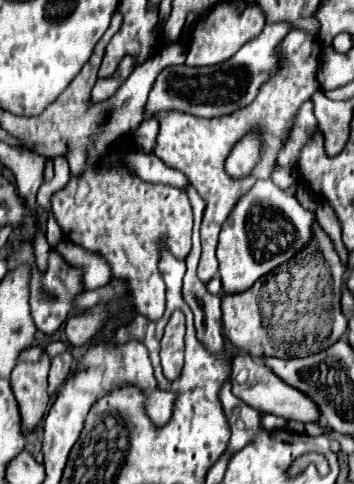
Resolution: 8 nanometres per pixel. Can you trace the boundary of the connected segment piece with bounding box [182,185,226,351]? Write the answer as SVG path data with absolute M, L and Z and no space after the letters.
M192 185L186 187L186 193L188 193L192 206L194 221L192 230L192 251L190 251L190 255L186 257L186 267L188 267L188 269L186 269L186 275L184 275L184 289L182 289L182 293L184 293L184 299L188 299L194 317L202 317L202 343L208 345L208 349L212 349L212 351L222 351L222 349L224 349L224 343L226 343L226 337L224 337L224 331L222 331L222 309L220 309L220 301L222 301L222 299L220 299L220 295L208 293L206 285L196 277L196 267L198 267L200 260L200 225L206 203L204 199L196 193L196 189L194 189Z

